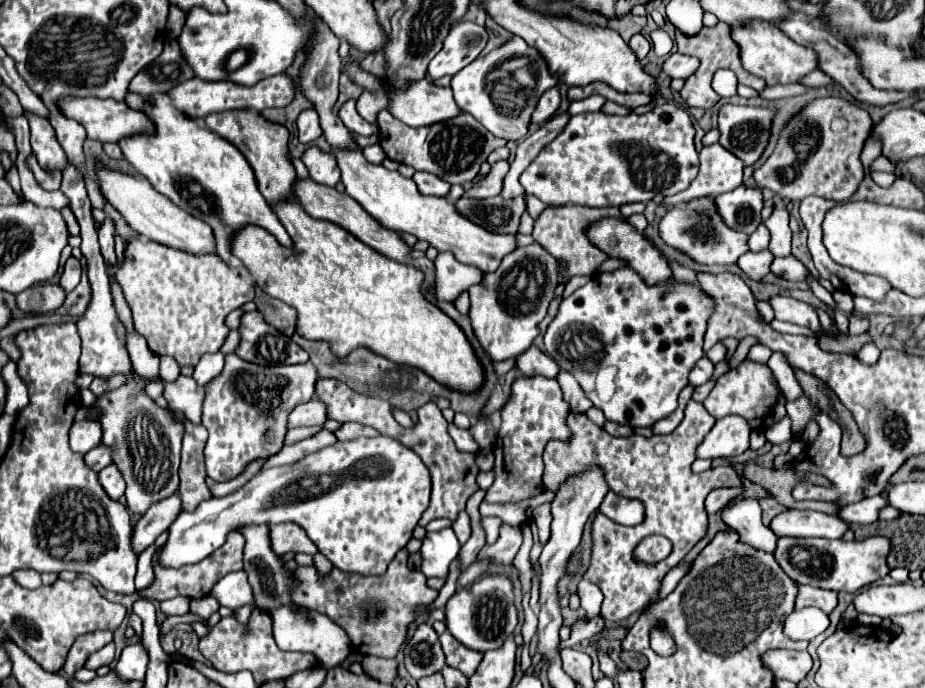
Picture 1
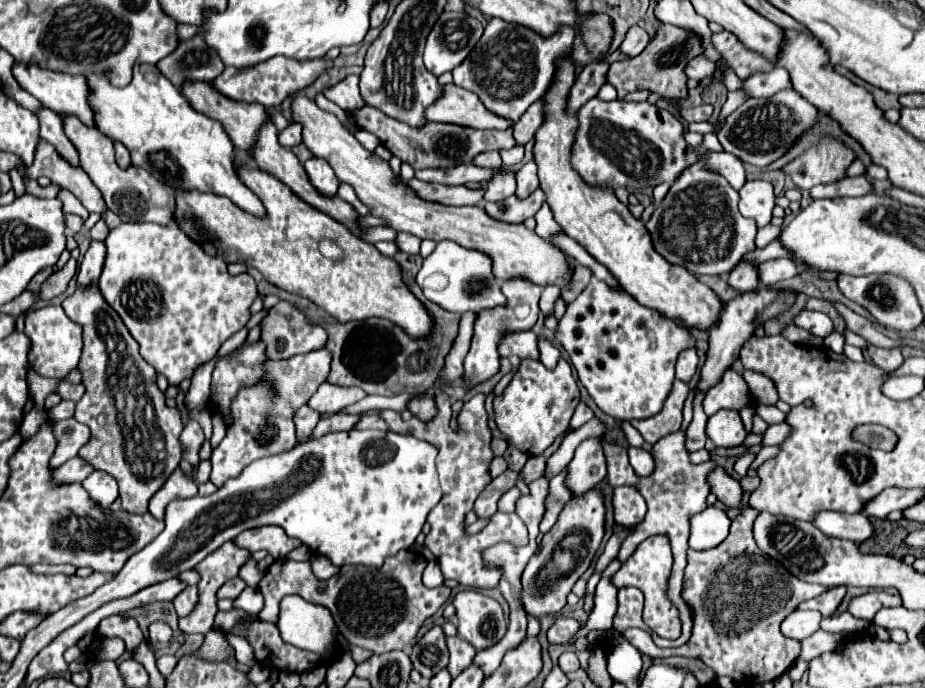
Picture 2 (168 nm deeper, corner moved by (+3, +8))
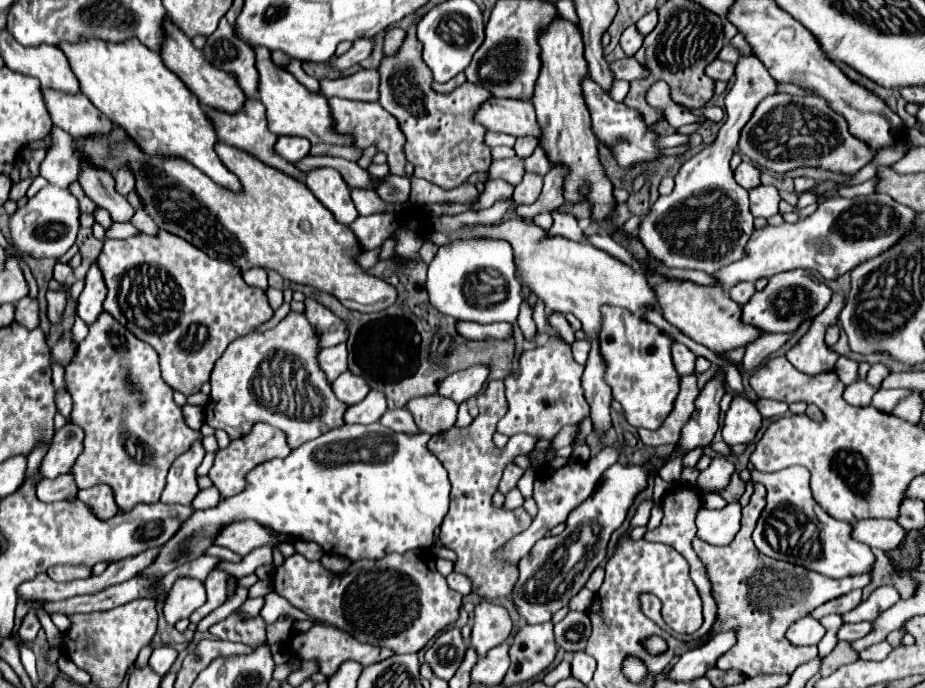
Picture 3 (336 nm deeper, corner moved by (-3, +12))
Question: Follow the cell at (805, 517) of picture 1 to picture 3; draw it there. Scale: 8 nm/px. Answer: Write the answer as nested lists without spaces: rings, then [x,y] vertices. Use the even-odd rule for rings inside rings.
[[[860,519],[852,523],[852,537],[868,547],[890,551],[898,547],[906,531],[892,519]]]

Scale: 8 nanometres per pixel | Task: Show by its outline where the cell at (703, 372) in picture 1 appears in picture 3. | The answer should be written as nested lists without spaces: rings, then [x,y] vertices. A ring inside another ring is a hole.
[[[682,343],[672,345],[672,359],[676,365],[678,375],[694,375],[696,369],[696,355]]]

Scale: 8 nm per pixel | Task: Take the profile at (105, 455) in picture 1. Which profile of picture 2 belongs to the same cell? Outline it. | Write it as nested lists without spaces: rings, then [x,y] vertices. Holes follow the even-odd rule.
[[[78,457],[66,461],[62,467],[52,471],[52,483],[54,485],[70,485],[70,483],[80,483],[86,479],[94,469],[88,463],[82,463]]]

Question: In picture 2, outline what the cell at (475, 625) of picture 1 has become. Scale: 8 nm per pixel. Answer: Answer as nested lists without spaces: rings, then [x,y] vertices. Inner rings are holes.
[[[464,589],[454,597],[458,635],[466,639],[476,651],[492,647],[506,633],[504,611],[498,601],[476,591]]]

